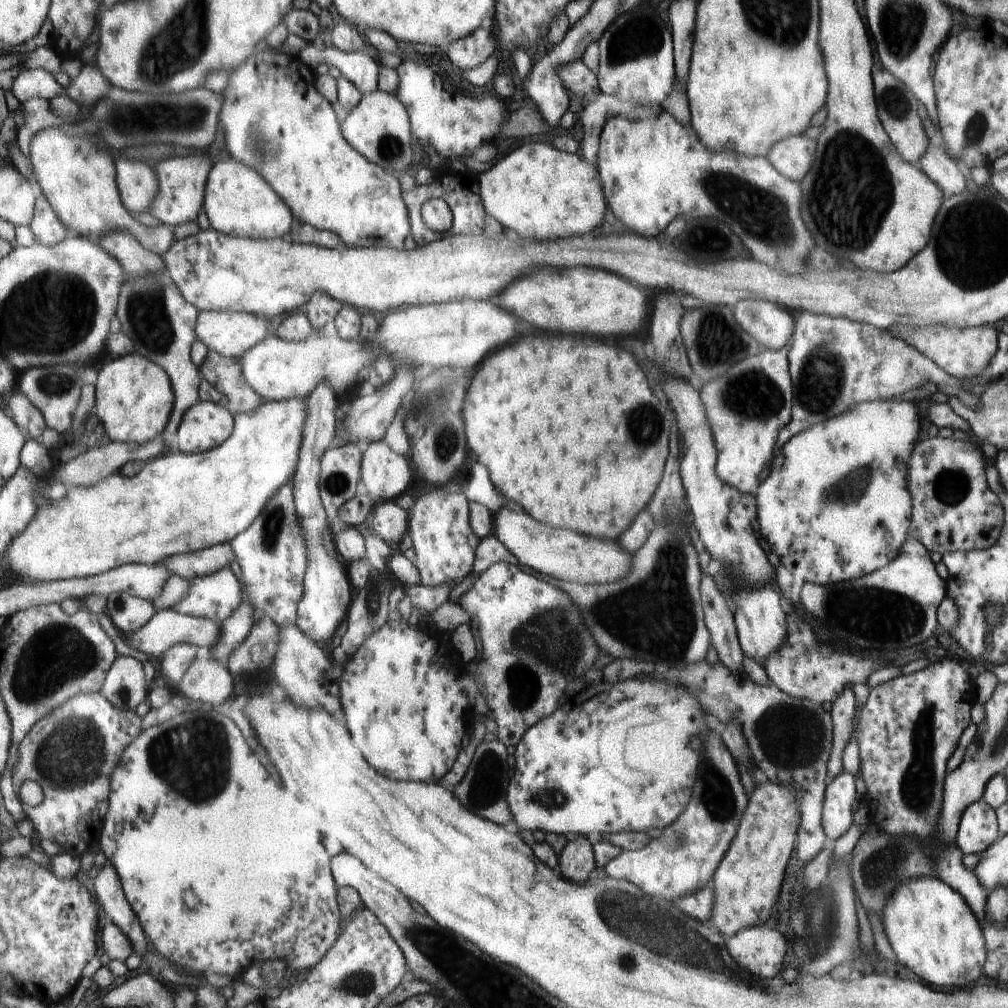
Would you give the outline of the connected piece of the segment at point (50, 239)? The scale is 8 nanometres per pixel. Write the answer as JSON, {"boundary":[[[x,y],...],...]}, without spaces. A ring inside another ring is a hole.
{"boundary":[[[40,190],[31,229],[37,242],[49,247],[58,246],[72,234],[67,224],[58,216],[57,210],[50,204],[46,193]]]}

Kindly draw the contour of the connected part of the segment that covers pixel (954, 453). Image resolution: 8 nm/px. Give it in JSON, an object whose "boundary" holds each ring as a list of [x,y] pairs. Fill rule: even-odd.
{"boundary":[[[939,435],[928,437],[915,447],[914,464],[910,464],[910,488],[914,488],[914,540],[921,541],[930,553],[981,551],[997,543],[1004,526],[1004,508],[997,493],[986,482],[984,468],[984,456],[972,442]]]}

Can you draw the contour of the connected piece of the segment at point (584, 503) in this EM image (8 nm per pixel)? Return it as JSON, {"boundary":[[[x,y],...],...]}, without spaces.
{"boundary":[[[528,334],[516,340],[510,346],[500,347],[492,355],[478,364],[474,370],[474,378],[466,386],[461,416],[466,429],[466,440],[469,441],[470,452],[476,454],[476,461],[486,466],[490,480],[496,490],[508,500],[514,500],[522,506],[522,510],[542,520],[542,524],[554,524],[555,529],[570,528],[571,531],[583,533],[599,539],[616,540],[625,532],[639,512],[649,512],[649,502],[660,486],[665,464],[668,462],[668,412],[660,404],[660,400],[650,390],[644,372],[636,364],[634,356],[626,354],[620,348],[606,346],[602,340],[580,336],[580,334]]]}

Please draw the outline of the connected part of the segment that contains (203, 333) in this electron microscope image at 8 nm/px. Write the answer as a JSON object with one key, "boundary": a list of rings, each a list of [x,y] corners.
{"boundary":[[[201,311],[197,316],[197,340],[203,342],[209,351],[219,352],[222,356],[240,358],[266,336],[266,320],[260,313],[244,311]]]}

